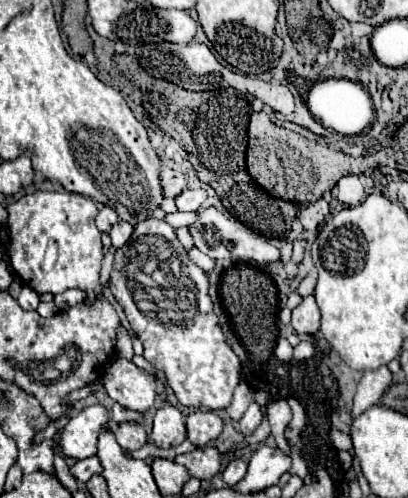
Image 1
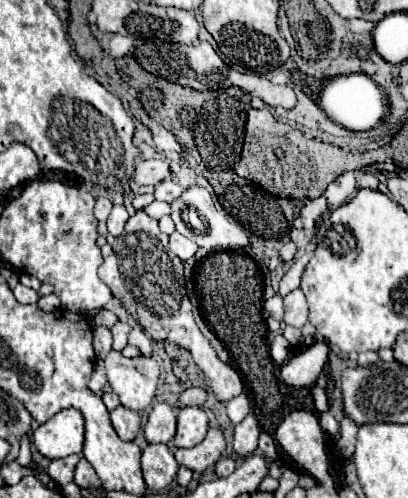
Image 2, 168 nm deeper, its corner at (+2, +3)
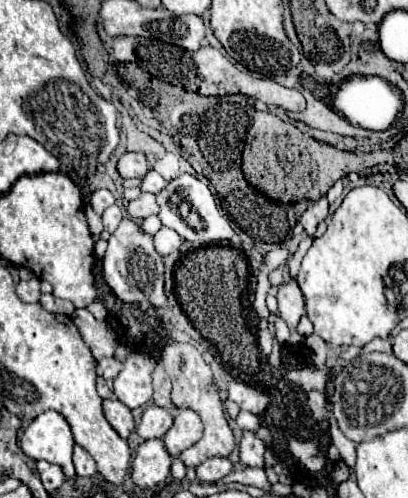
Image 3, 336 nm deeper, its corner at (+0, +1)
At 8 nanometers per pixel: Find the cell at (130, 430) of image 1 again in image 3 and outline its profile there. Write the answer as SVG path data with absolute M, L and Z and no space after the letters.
M104 399L102 401L102 409L104 409L106 421L116 429L116 433L122 439L126 439L130 435L130 431L134 429L132 411L124 403L120 403L118 399Z

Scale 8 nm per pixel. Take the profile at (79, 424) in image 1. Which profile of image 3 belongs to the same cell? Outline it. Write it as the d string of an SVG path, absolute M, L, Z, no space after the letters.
M44 411L38 415L22 433L20 449L30 459L44 459L48 463L60 465L62 471L72 481L76 477L72 461L74 437L66 419L56 411Z

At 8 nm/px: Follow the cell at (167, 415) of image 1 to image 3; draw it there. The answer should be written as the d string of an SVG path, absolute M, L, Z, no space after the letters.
M150 405L144 411L142 421L136 427L136 433L142 439L154 439L154 437L162 437L170 427L172 427L172 413L158 405Z

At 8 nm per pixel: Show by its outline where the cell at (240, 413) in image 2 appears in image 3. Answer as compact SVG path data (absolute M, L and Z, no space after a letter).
M240 411L236 423L238 423L238 427L240 427L242 431L256 431L256 429L260 427L258 417L252 415L252 413L248 413L248 411Z

